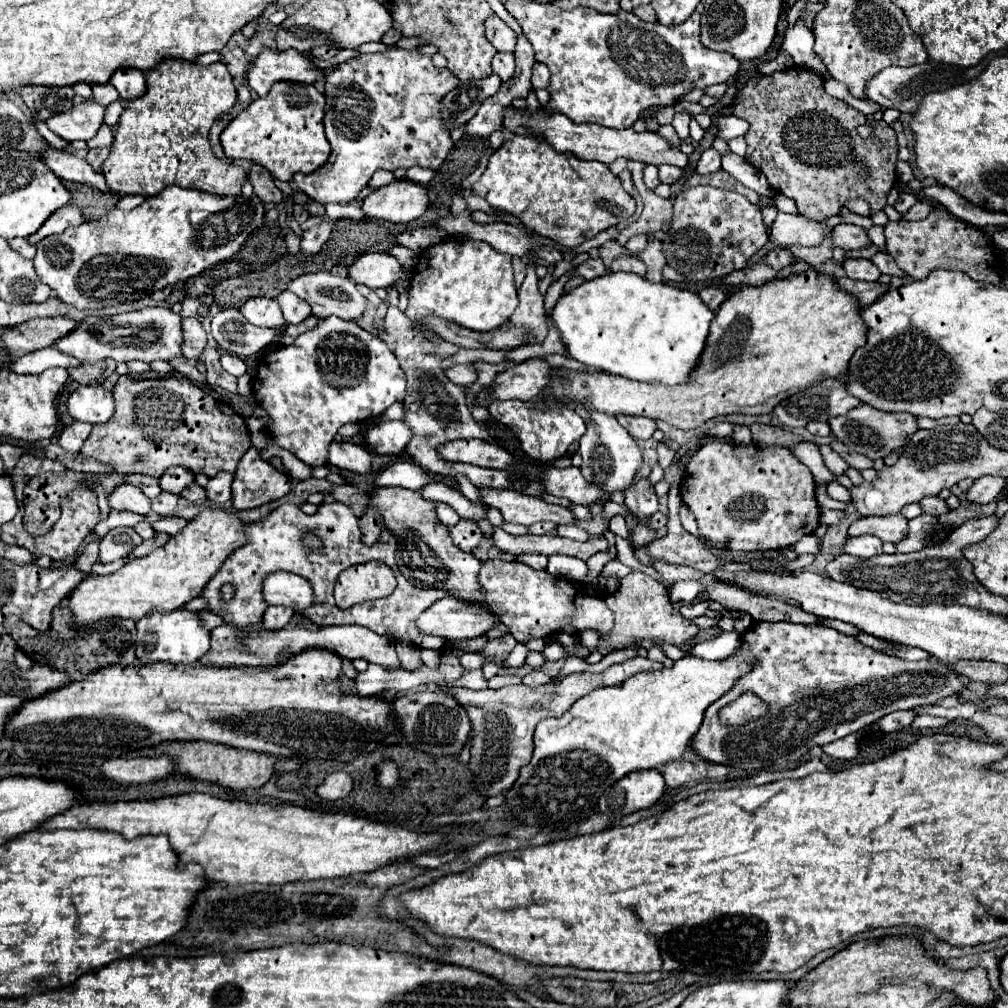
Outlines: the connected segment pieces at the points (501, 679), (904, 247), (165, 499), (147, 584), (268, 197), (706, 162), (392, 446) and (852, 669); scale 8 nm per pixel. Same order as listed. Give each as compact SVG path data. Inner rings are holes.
M495 676L489 680L489 688L493 688L493 690L503 688L503 686L511 686L511 684L519 684L519 678L517 676Z
M933 208L925 220L919 222L889 222L885 226L887 252L895 258L897 266L911 276L913 280L925 280L931 270L961 270L969 274L977 282L985 284L1001 284L1001 276L997 272L997 258L993 248L987 244L985 236L971 224L953 218L943 208Z
M161 492L155 500L151 500L151 508L159 514L159 516L173 516L175 506L177 506L179 496L171 494L171 492Z
M201 510L185 528L167 540L161 548L145 558L125 562L109 576L89 576L69 598L63 600L75 616L75 624L89 626L103 618L131 618L141 620L149 612L171 612L183 608L189 600L201 596L207 582L215 576L231 552L247 542L245 524L235 512Z
M253 164L249 170L249 180L255 188L255 194L263 200L263 202L281 202L283 194L281 190L273 184L273 176L259 164Z
M707 148L697 162L697 174L709 174L717 170L721 170L721 154L715 148Z
M403 420L399 422L381 422L379 426L367 432L367 448L377 454L397 456L405 450L411 440L411 428Z
M755 622L747 630L747 642L743 634L741 650L749 650L757 656L755 668L747 676L743 676L735 684L735 688L731 688L731 692L727 692L725 696L719 698L719 702L707 708L705 720L689 744L693 752L703 760L715 764L727 764L733 768L769 768L775 764L797 762L813 746L825 746L861 728L867 728L875 720L887 716L887 712L917 710L923 706L937 704L947 696L959 694L959 688L965 688L969 682L965 676L957 676L957 672L951 672L951 666L945 662L939 660L935 662L931 658L919 662L899 660L883 652L877 652L869 646L863 646L853 636L817 624L805 626L805 624L791 624L791 622L777 622L777 624ZM745 692L753 692L765 704L769 704L769 712L743 726L725 726L717 718L717 712L723 706L735 702Z

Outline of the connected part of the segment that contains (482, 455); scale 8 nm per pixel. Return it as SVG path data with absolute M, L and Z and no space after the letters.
M457 440L439 446L439 456L447 462L475 464L483 468L511 468L511 454L485 440Z

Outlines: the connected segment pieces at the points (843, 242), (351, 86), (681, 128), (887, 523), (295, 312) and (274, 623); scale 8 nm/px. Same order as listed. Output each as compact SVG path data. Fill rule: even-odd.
M837 224L829 236L833 240L833 246L843 250L857 250L871 244L867 232L855 224Z
M393 48L393 50L385 50L385 52L375 52L375 54L363 54L363 56L355 56L347 62L341 62L341 64L335 64L333 66L333 72L325 74L325 118L323 118L323 126L325 126L325 134L327 134L327 140L331 144L331 156L327 160L325 166L317 168L315 172L311 174L295 174L293 178L293 184L305 192L309 198L321 202L321 204L329 204L329 202L339 202L339 204L347 204L347 202L353 202L357 198L357 194L369 184L371 176L375 170L383 168L383 170L397 170L397 168L411 168L411 166L423 166L423 168L441 168L441 164L445 162L449 150L453 148L453 140L451 140L451 130L443 124L443 118L439 116L441 112L441 102L443 102L443 96L447 92L451 92L453 88L459 86L459 78L449 70L449 68L437 68L431 60L431 56L425 56L421 54L417 48L413 50L401 50L401 48Z
M677 112L673 118L673 128L681 140L689 136L689 120L691 120L691 116L685 112Z
M897 512L891 516L865 516L859 518L857 522L851 524L849 528L849 536L861 536L861 534L873 534L877 538L881 538L883 542L891 542L897 544L899 540L903 540L909 532L907 528L907 518Z
M287 290L277 296L277 302L283 310L287 324L299 324L299 322L303 322L305 318L311 316L311 306L305 300L299 300L299 296L295 296Z
M267 606L265 614L263 614L263 628L265 630L279 630L285 628L289 624L289 620L293 618L293 610L291 608L283 608L283 606Z

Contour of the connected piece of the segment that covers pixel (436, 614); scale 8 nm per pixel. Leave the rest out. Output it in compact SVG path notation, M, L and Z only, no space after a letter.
M451 596L437 600L429 610L425 610L419 616L417 626L425 634L441 636L447 642L459 642L483 636L495 622L497 618L481 604L467 604Z

